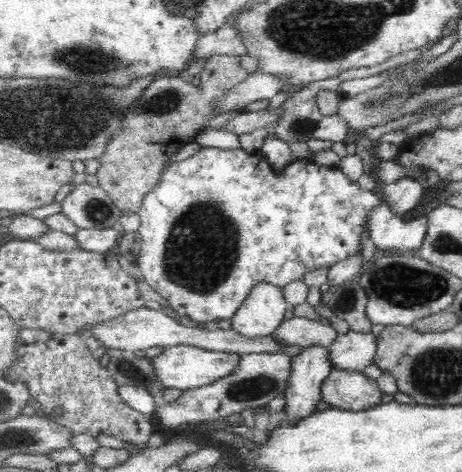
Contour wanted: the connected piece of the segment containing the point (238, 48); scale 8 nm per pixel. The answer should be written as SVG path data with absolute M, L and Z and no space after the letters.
M225 25L217 32L200 35L191 60L208 58L214 55L242 56L246 54L245 46L238 38L237 33L238 31L234 27Z

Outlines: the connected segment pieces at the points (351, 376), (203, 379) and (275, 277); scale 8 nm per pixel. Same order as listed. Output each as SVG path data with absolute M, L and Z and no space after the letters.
M332 369L328 378L323 380L322 386L320 386L320 395L322 395L322 400L328 402L330 406L352 411L366 410L366 408L378 406L382 402L382 391L376 380L368 378L363 371Z
M178 344L178 346L164 348L162 356L156 356L154 360L150 360L150 363L154 367L154 375L156 375L158 383L168 388L179 388L184 391L190 388L206 387L206 384L213 384L216 380L234 374L240 360L241 355L238 353L206 350Z
M241 146L236 149L202 147L189 158L172 163L164 169L158 184L151 188L144 197L142 206L137 212L141 220L138 230L141 237L141 247L136 264L141 270L143 280L154 288L160 296L166 298L169 306L176 310L180 316L188 316L190 320L200 322L202 327L208 322L216 322L216 320L231 320L241 307L243 300L246 300L254 283L268 281L268 283L274 283L283 288L293 280L303 280L304 275L311 270L331 267L338 261L360 251L360 238L362 238L365 228L369 229L370 214L373 208L379 207L382 202L383 198L381 198L379 187L374 190L361 189L357 182L348 180L346 174L342 173L338 167L319 166L303 159L290 162L282 172L274 172L260 152L249 154Z

